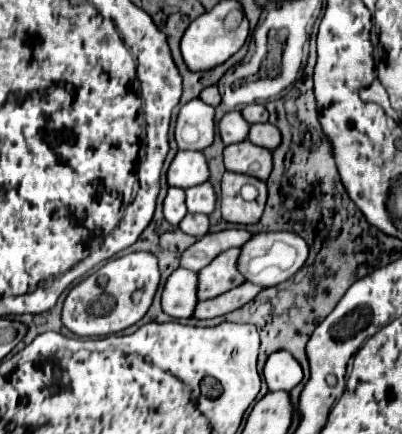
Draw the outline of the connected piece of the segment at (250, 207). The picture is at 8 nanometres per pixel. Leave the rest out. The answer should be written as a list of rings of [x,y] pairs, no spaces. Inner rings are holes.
[[[224,173],[222,177],[222,217],[224,221],[240,223],[240,225],[254,225],[260,221],[264,205],[266,205],[266,183],[264,181],[250,177],[250,175],[240,175],[240,173]],[[246,183],[252,183],[260,191],[256,201],[244,201],[240,197],[240,189]]]

